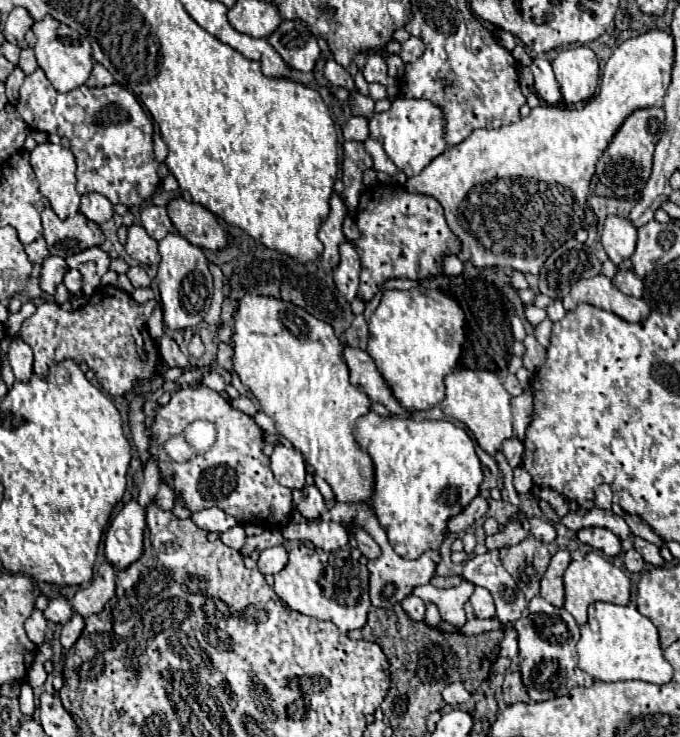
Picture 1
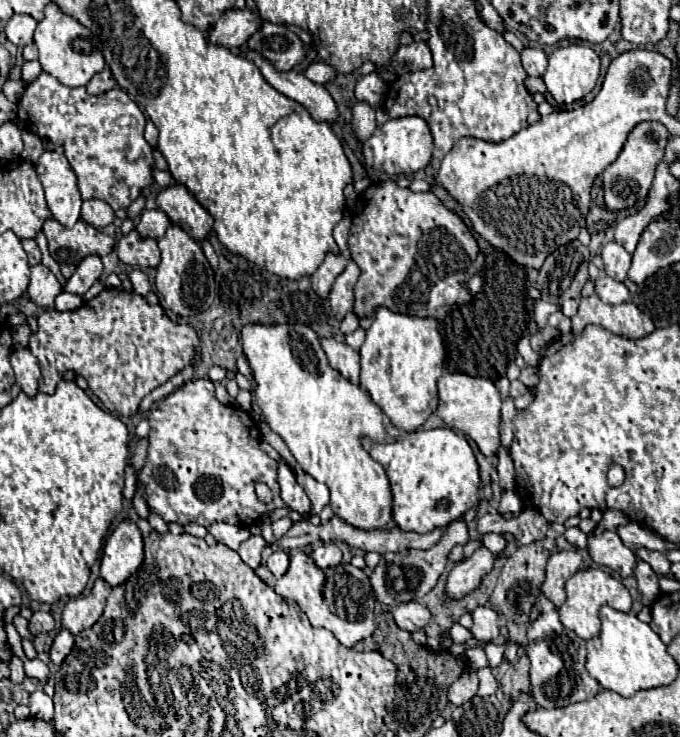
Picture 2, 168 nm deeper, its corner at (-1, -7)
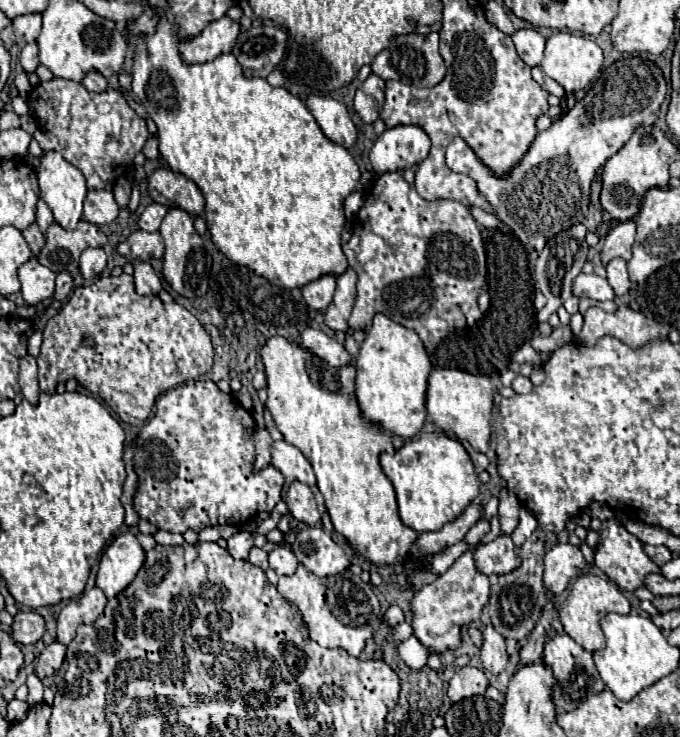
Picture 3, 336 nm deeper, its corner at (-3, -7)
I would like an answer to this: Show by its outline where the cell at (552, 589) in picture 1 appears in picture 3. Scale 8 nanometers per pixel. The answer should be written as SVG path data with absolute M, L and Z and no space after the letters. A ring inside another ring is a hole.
M556 544L544 556L544 584L552 594L562 594L586 566L578 546Z

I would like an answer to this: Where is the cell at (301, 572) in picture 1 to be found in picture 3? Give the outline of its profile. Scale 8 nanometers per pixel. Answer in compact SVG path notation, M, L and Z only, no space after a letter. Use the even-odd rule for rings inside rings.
M298 564L296 572L292 576L282 576L278 580L278 592L288 602L298 606L298 610L304 616L304 622L308 624L312 640L316 640L320 646L326 646L326 648L344 648L352 656L358 656L364 650L366 640L372 636L372 626L380 618L380 602L378 602L374 590L372 590L372 586L362 582L362 578L358 574L354 574L354 572L350 572L350 570L344 570L344 572L336 574L336 576L318 578L310 570L306 570L302 564Z

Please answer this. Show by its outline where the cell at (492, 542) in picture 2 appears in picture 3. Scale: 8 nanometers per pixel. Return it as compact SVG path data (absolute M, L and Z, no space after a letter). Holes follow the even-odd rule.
M498 536L496 540L480 546L474 552L474 556L476 556L476 566L484 574L504 574L520 564L510 536Z

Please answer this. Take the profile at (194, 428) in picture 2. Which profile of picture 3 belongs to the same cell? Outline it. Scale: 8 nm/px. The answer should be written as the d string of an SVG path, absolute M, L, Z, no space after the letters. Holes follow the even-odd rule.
M192 380L192 382L184 382L168 392L164 392L158 400L156 400L156 408L154 408L154 416L148 420L148 424L140 430L138 438L136 438L136 454L134 454L134 470L138 474L138 492L134 496L134 510L150 520L154 526L170 530L170 532L186 532L188 528L194 532L200 532L206 526L216 526L216 524L232 524L232 526L242 526L246 520L254 518L260 512L270 512L280 500L282 500L282 488L284 488L284 476L276 466L266 466L262 468L258 474L252 472L254 460L256 460L256 448L254 448L254 432L256 432L256 422L250 416L250 412L236 400L232 398L232 394L224 394L212 380Z

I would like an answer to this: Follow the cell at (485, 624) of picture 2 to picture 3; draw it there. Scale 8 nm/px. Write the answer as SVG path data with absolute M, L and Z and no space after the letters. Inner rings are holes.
M492 624L482 628L482 662L492 674L500 674L508 664L504 636Z

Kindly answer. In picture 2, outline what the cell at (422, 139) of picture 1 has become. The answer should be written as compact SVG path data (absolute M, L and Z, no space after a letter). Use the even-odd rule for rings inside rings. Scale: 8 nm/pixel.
M404 116L404 118L388 120L384 126L378 126L376 132L364 142L366 164L388 176L406 174L406 170L410 172L426 170L432 158L432 150L434 150L434 144L432 144L430 128L418 116Z

